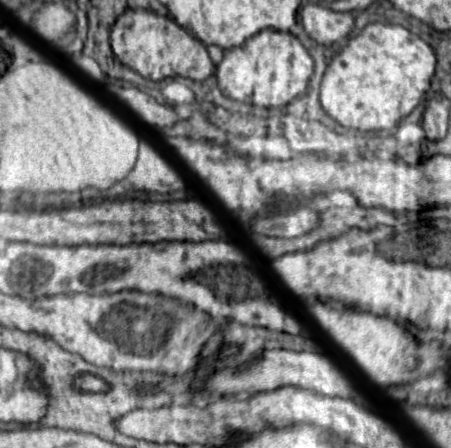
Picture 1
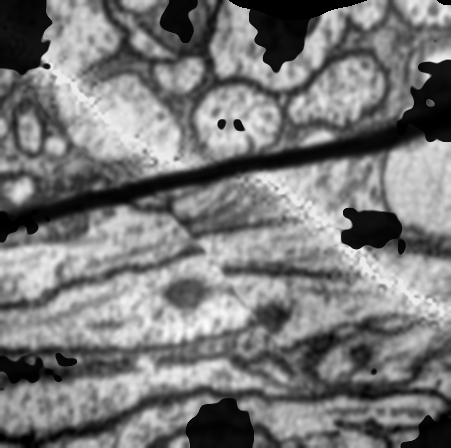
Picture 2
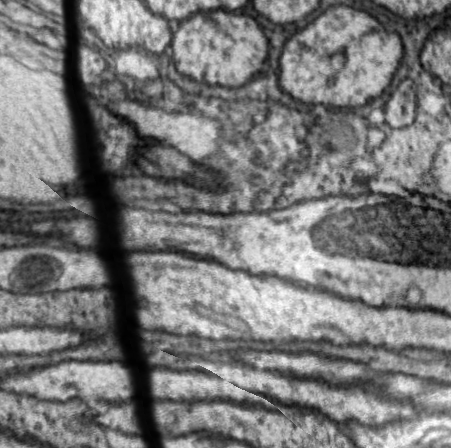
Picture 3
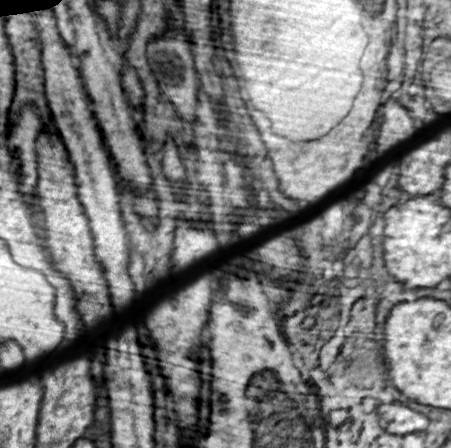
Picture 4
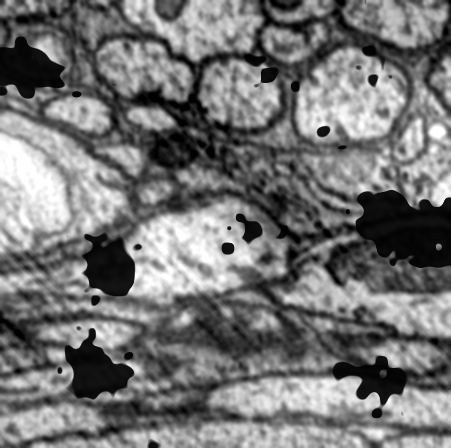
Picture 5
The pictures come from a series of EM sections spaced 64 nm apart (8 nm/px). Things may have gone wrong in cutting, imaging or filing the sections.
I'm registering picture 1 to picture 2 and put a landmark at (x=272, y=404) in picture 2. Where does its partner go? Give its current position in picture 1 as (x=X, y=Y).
(x=197, y=406)

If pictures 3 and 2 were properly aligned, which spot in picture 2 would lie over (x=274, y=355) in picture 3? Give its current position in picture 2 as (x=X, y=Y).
(x=128, y=356)

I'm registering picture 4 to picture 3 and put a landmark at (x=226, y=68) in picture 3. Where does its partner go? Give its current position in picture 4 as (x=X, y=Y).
(x=405, y=255)

